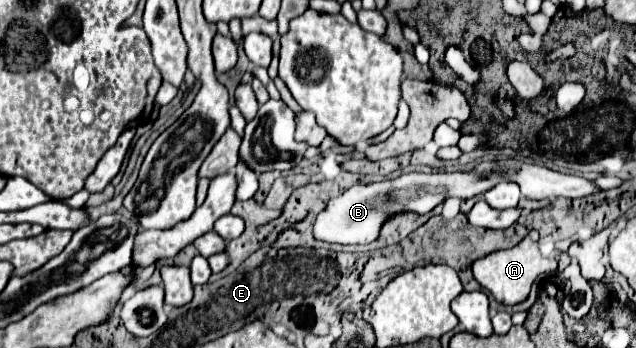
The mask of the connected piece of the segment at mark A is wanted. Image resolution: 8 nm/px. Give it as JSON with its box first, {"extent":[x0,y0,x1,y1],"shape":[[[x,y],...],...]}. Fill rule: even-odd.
{"extent":[472,231,558,305],"shape":[[[530,231],[516,247],[504,249],[504,251],[494,251],[494,253],[482,257],[482,259],[476,259],[472,263],[472,273],[474,273],[474,279],[486,291],[490,291],[498,303],[516,305],[516,303],[522,303],[522,301],[528,299],[530,287],[532,287],[532,283],[536,281],[538,275],[552,273],[552,271],[556,271],[556,267],[558,267],[556,261],[544,259],[540,255],[540,249],[538,249],[538,231]]]}

